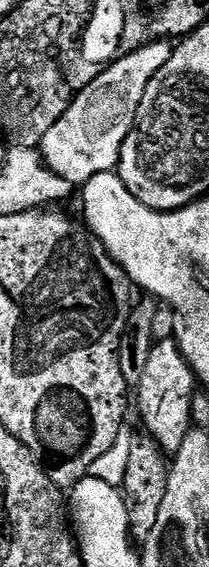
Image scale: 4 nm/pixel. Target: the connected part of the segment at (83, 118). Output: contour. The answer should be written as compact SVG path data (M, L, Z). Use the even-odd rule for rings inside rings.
M148 41L145 44L145 47L140 47L129 55L121 54L109 63L89 87L76 94L64 116L40 142L38 151L43 164L68 185L83 185L98 173L117 170L122 145L136 123L136 114L142 105L146 85L150 85L158 69L162 69L162 65L166 65L172 56L171 42Z

